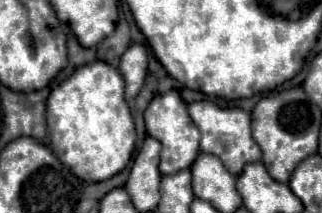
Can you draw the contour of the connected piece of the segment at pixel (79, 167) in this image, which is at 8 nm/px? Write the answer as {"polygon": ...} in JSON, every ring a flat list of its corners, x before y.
{"polygon":[[107,62,77,68,47,100,47,126,55,156,81,180,103,182,119,174,135,150,135,124,123,98,123,76]]}

